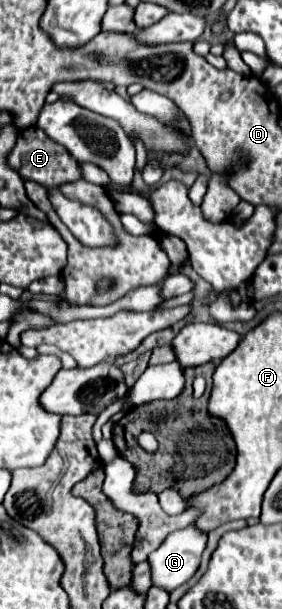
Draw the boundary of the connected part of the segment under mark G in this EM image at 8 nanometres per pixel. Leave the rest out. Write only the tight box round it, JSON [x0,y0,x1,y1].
[148,527,206,593]

